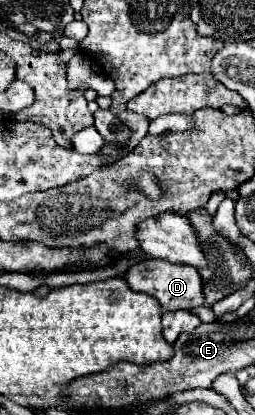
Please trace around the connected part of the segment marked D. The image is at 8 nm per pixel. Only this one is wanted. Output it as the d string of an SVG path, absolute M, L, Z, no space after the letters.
M148 258L144 262L138 262L134 266L130 266L130 270L126 272L124 280L128 282L128 286L134 292L144 292L154 296L164 308L168 310L190 310L194 306L202 306L204 302L204 294L202 294L202 282L200 282L200 274L194 266L186 266L186 264L170 264L166 260L154 260Z

